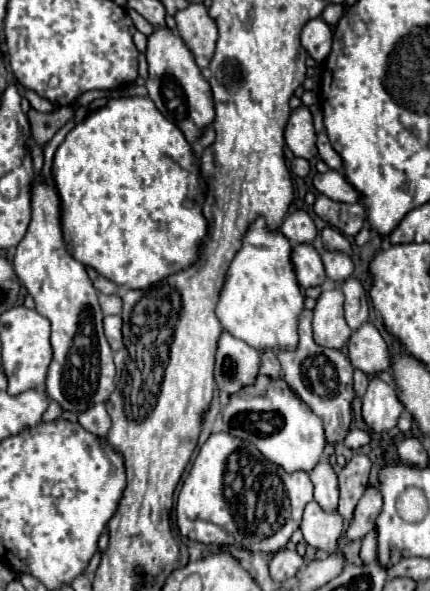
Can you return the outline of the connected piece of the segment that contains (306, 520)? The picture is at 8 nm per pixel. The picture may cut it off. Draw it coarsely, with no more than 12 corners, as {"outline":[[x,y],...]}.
{"outline":[[317,502],[303,512],[301,532],[309,546],[337,550],[341,516]]}

